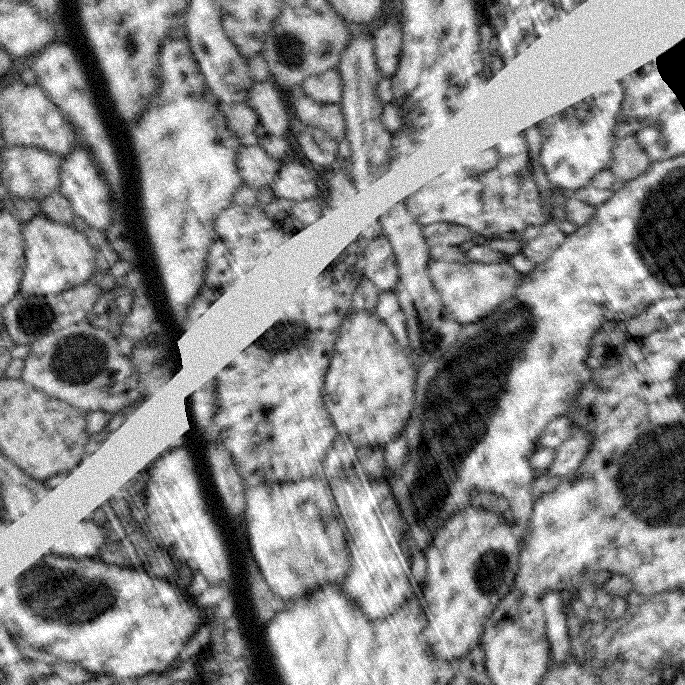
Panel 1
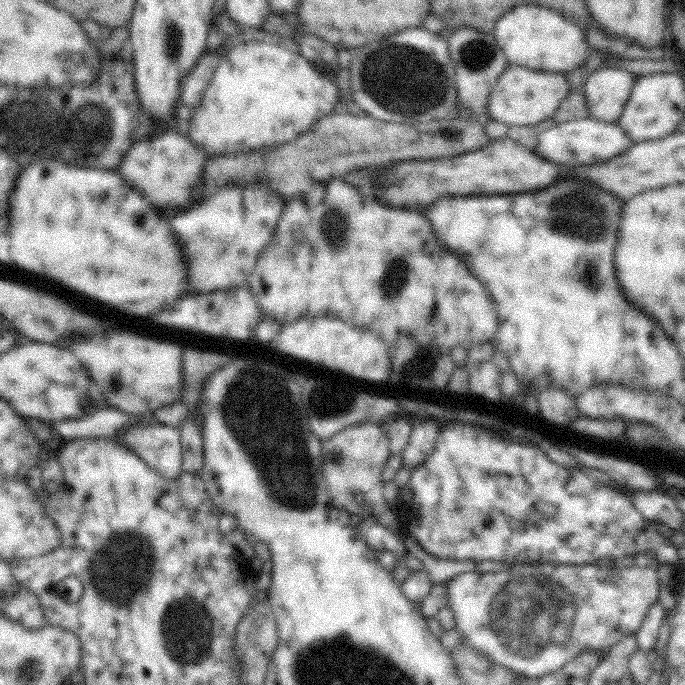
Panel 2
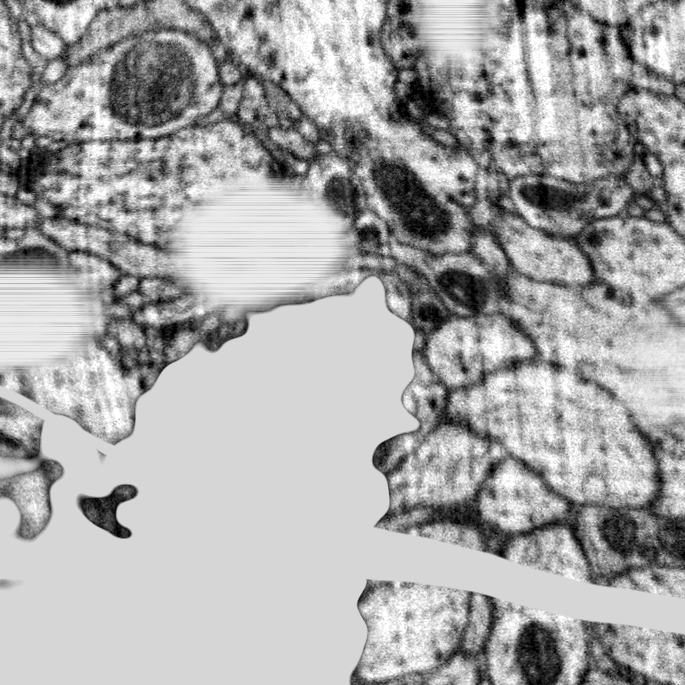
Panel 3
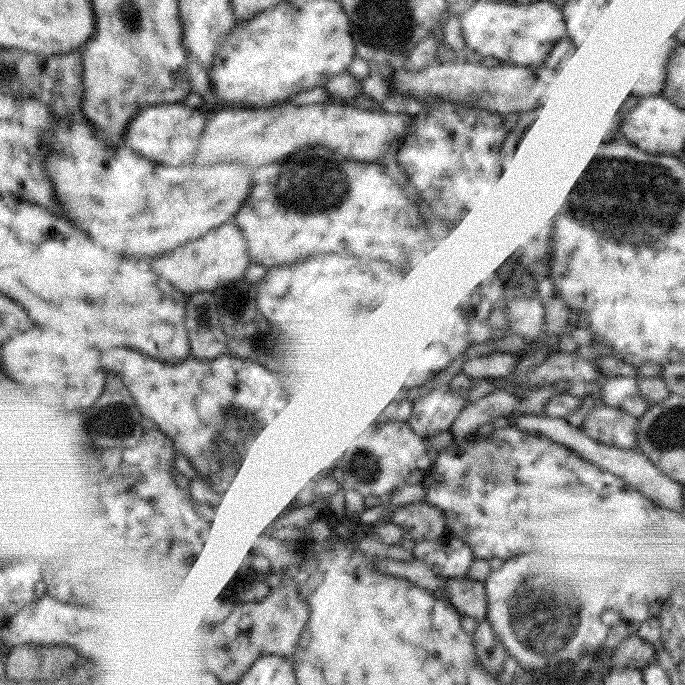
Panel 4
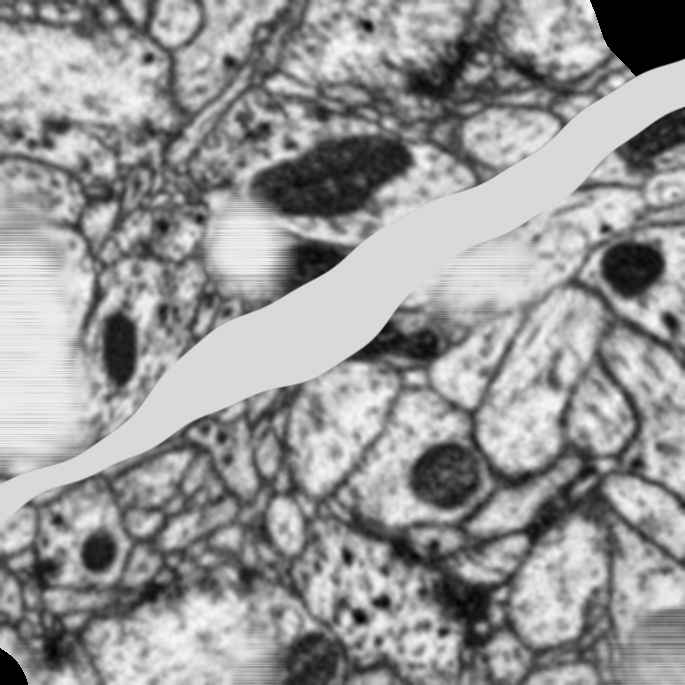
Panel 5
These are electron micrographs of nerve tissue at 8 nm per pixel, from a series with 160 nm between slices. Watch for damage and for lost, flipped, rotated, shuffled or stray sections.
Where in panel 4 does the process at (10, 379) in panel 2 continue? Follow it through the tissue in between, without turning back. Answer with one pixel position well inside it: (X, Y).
(54, 369)

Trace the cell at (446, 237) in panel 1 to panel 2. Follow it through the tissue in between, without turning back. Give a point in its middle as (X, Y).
(421, 441)

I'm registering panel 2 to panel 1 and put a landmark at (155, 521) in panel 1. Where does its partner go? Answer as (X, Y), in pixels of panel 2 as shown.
(246, 61)

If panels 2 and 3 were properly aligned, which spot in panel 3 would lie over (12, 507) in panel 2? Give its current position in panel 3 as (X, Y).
(675, 122)

